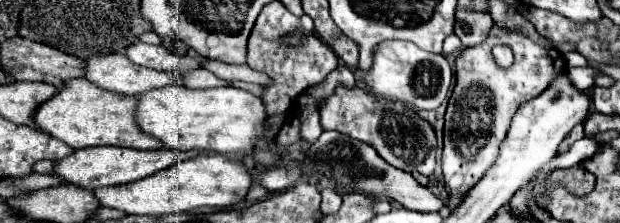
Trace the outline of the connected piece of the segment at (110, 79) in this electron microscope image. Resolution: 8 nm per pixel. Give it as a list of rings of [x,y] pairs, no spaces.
[[[122,53],[88,57],[84,61],[84,79],[96,87],[122,95],[138,95],[148,89],[180,83],[178,77],[164,71],[154,71],[128,61]]]

